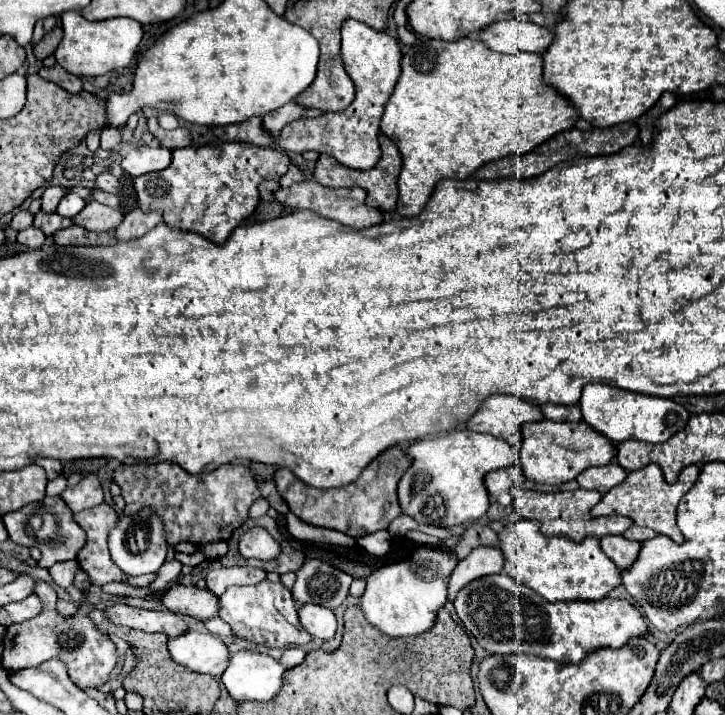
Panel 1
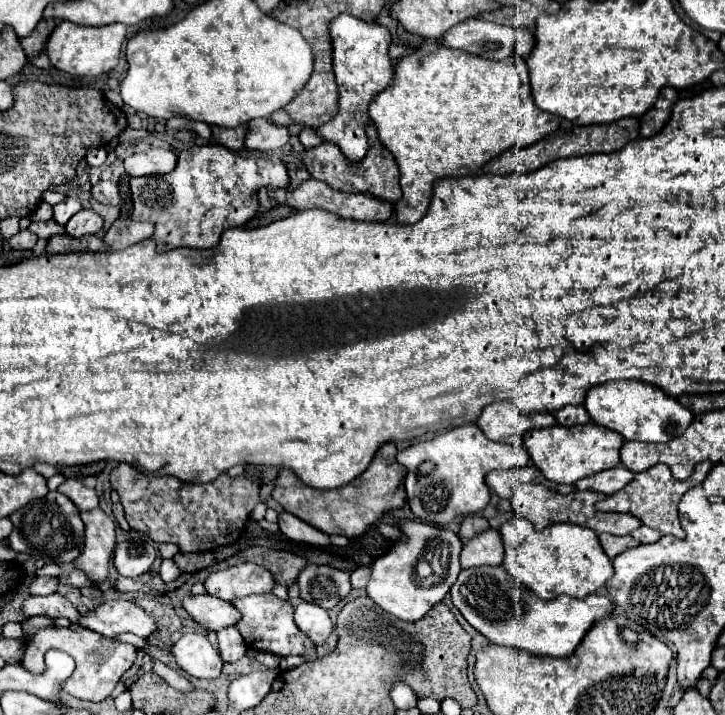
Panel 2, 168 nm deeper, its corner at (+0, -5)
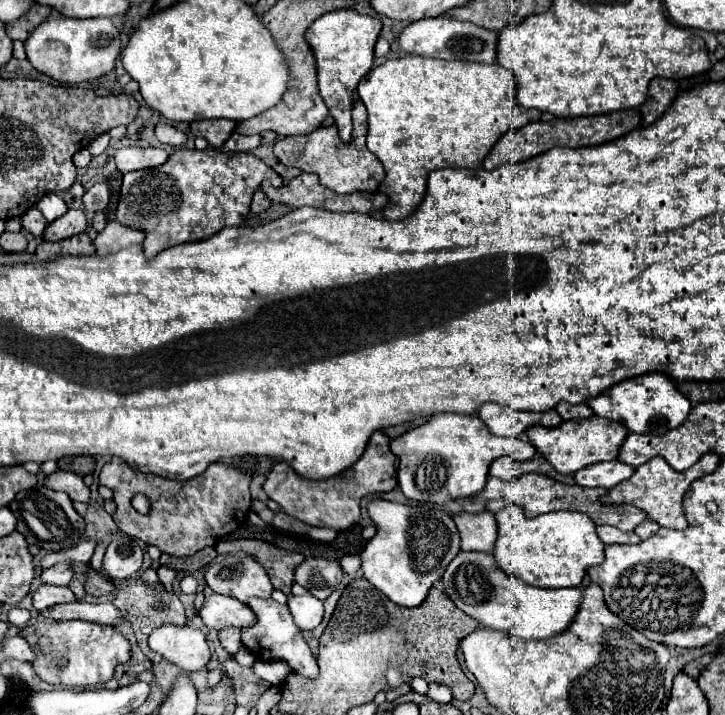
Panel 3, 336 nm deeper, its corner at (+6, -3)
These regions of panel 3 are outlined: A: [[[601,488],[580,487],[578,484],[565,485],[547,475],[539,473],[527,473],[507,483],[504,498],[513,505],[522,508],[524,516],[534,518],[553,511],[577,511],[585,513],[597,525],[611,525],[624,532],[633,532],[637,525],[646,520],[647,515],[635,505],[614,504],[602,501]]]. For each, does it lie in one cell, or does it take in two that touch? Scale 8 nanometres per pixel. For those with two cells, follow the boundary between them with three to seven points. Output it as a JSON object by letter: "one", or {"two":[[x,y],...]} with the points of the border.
{"A":"one"}

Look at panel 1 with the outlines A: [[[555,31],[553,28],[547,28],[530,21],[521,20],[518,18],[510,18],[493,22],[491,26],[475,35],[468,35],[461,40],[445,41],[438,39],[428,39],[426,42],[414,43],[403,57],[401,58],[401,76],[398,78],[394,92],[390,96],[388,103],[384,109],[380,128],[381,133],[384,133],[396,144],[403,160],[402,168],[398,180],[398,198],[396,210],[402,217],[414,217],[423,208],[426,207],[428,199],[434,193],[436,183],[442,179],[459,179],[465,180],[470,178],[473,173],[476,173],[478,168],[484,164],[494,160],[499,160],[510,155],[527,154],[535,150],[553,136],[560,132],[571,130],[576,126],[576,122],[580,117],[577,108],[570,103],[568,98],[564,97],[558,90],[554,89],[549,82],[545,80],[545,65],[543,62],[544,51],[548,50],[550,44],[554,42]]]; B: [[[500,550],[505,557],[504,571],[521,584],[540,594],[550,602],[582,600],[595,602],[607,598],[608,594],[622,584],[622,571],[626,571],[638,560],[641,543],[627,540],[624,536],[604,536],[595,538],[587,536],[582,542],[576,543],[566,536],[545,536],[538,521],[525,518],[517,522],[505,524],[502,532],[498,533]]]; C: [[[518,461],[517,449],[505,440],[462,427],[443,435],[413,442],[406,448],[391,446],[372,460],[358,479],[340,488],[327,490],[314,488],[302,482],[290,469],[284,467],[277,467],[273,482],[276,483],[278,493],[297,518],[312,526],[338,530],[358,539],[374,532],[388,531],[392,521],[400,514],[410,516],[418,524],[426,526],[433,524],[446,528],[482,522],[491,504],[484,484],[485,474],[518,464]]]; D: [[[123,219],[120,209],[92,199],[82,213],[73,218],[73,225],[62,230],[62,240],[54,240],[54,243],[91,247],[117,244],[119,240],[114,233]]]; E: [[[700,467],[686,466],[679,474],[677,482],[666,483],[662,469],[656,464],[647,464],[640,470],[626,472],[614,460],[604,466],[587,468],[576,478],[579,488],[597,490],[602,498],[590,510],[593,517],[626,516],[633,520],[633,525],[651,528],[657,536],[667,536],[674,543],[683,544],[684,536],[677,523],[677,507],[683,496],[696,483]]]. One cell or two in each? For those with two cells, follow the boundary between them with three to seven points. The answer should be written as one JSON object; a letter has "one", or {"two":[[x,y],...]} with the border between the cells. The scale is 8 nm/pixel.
{"A":{"two":[[475,34],[490,48],[501,53],[510,54],[525,50],[542,55]]},"B":{"two":[[600,539],[599,544],[603,553],[621,571]]},"C":{"two":[[405,448],[404,451],[411,459],[411,463],[396,485],[397,502],[402,513]]},"D":{"two":[[73,224],[78,223],[87,229],[110,231],[113,234]]},"E":{"two":[[627,472],[621,482],[602,495]]}}

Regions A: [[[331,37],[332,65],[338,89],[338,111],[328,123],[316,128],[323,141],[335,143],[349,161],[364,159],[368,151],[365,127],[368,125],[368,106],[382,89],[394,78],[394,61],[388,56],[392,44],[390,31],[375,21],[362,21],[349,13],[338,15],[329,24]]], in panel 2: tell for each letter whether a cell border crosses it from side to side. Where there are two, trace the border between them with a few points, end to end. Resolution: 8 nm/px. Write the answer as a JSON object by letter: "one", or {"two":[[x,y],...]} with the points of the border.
{"A":"one"}

